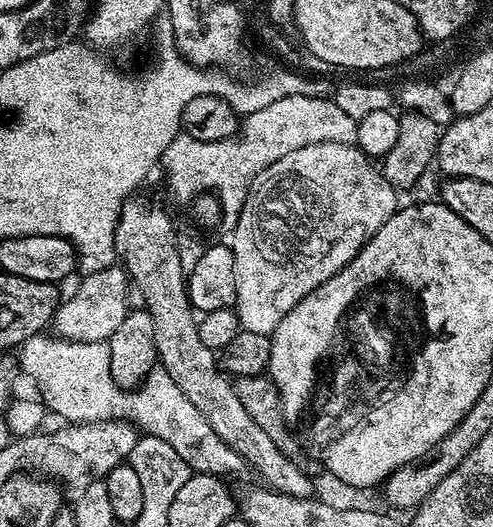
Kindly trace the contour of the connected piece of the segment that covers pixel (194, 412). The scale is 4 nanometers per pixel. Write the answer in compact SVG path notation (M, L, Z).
M41 332L33 338L28 338L23 346L19 347L18 361L21 371L25 375L29 374L36 381L36 386L40 389L39 400L52 414L54 412L58 417L64 418L60 420L68 424L123 420L132 423L145 435L158 440L166 440L166 444L170 444L170 448L174 448L174 452L178 452L178 456L186 460L189 471L198 474L229 476L228 474L240 474L246 470L246 463L242 460L242 456L238 456L238 452L234 452L234 448L230 448L230 444L226 444L222 436L218 436L218 432L210 428L210 420L206 420L206 416L202 416L202 412L198 412L198 408L190 404L190 399L182 392L182 388L178 388L178 384L170 380L170 372L166 372L164 366L157 364L152 367L150 375L152 394L147 394L144 388L137 389L135 392L125 392L120 389L120 385L110 372L110 348L107 341L71 342L59 336L47 338L46 335L47 333Z

